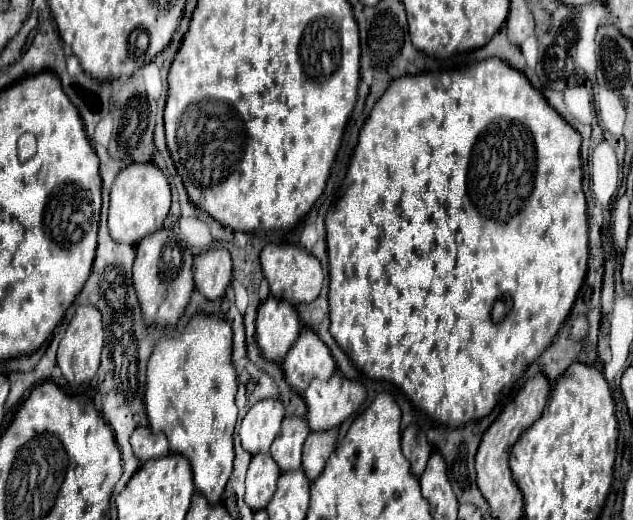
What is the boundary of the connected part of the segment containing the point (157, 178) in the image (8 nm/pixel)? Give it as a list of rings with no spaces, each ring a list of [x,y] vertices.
[[[129,164],[119,172],[111,188],[109,202],[109,234],[115,242],[139,244],[151,232],[163,228],[171,206],[171,188],[165,174],[155,164]]]

